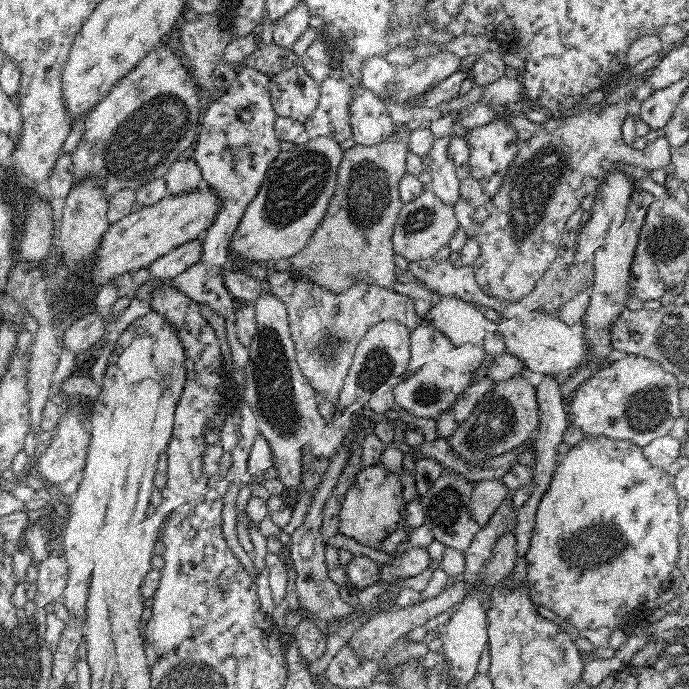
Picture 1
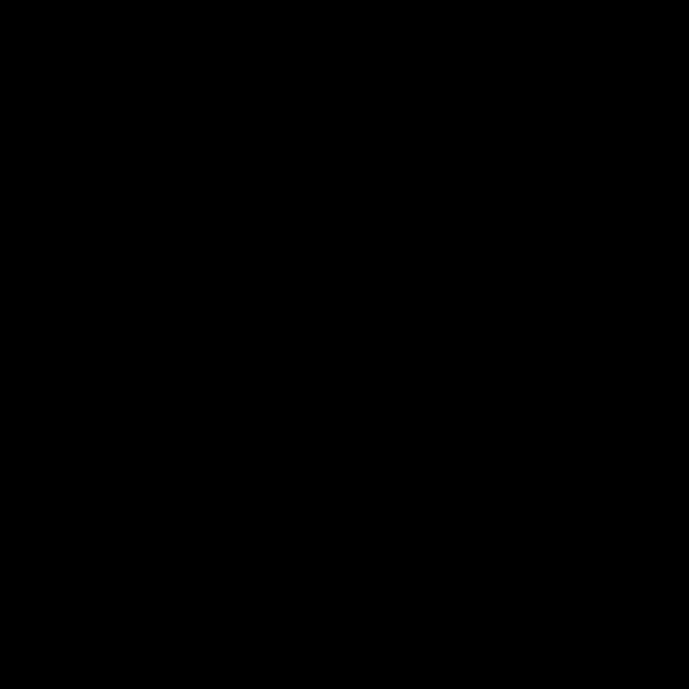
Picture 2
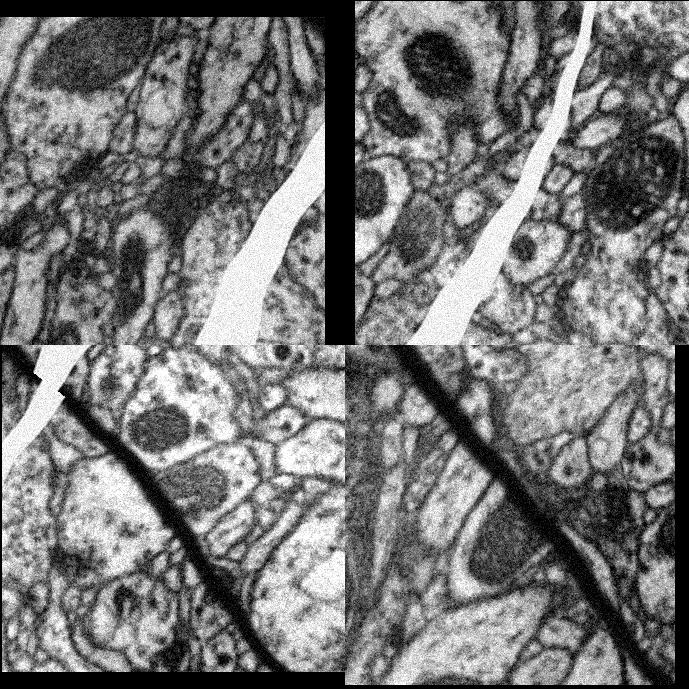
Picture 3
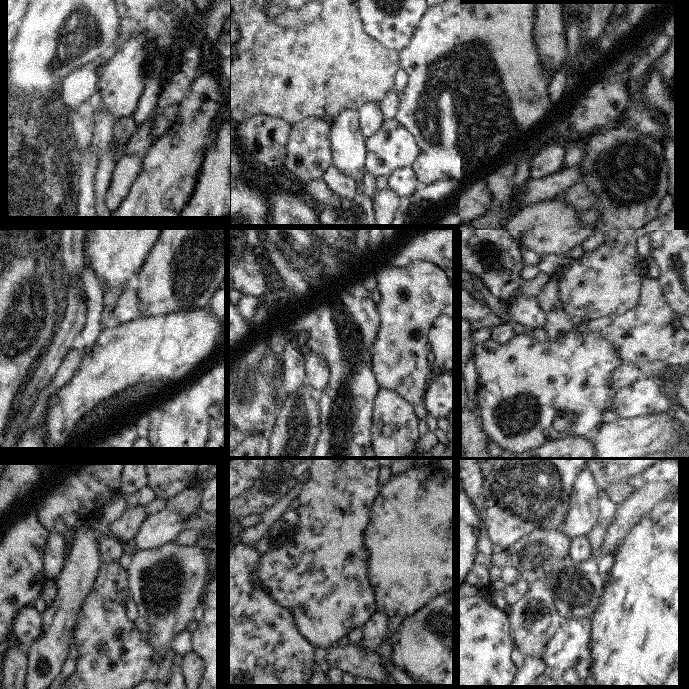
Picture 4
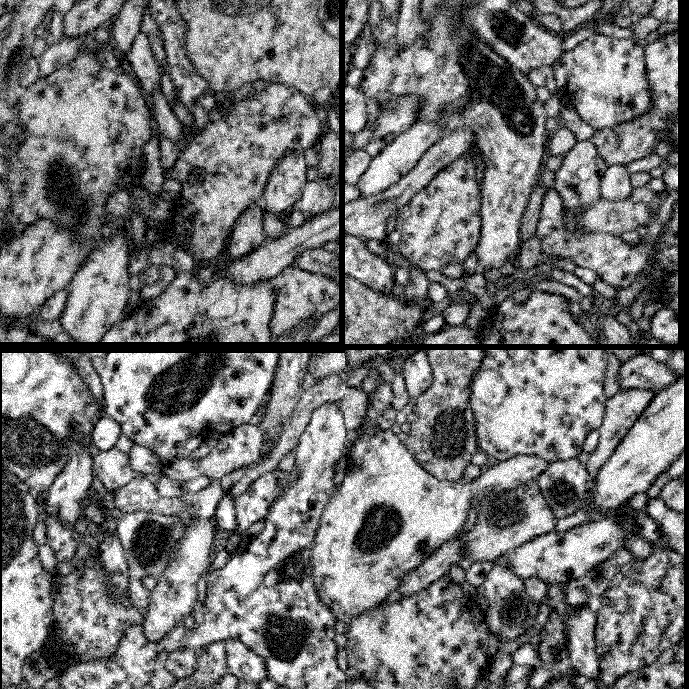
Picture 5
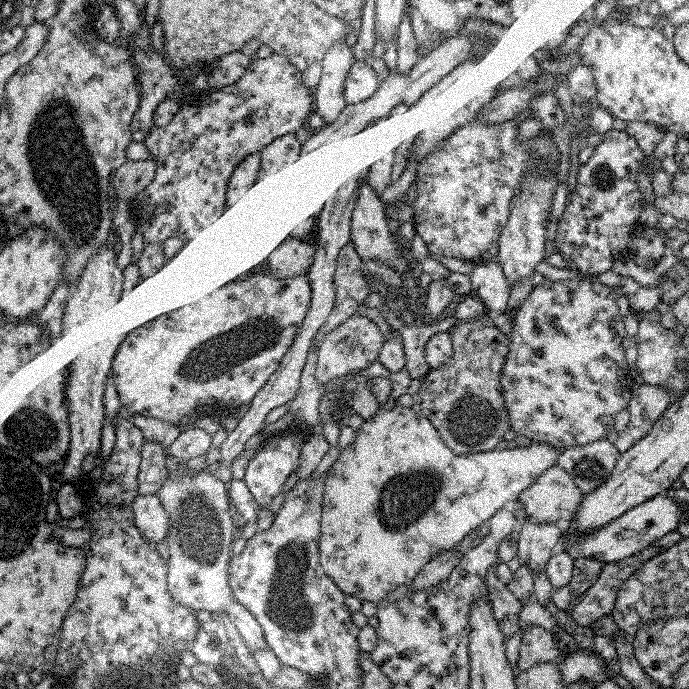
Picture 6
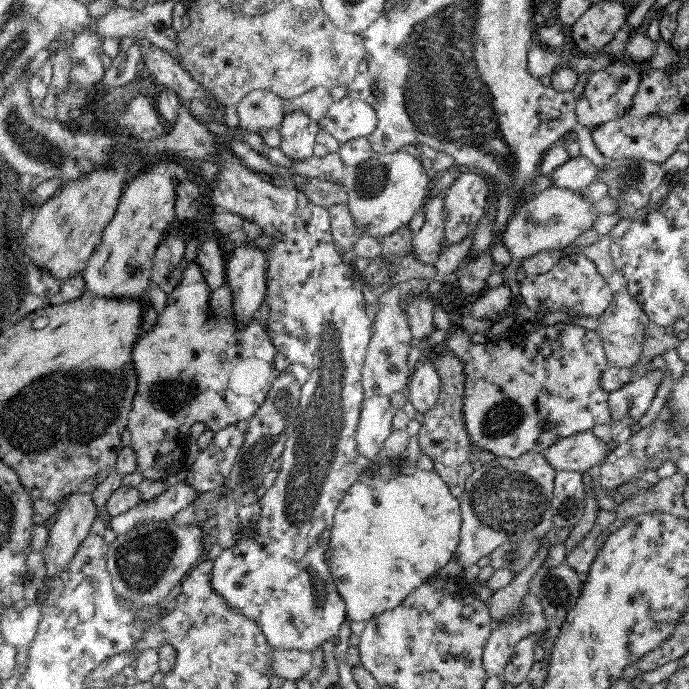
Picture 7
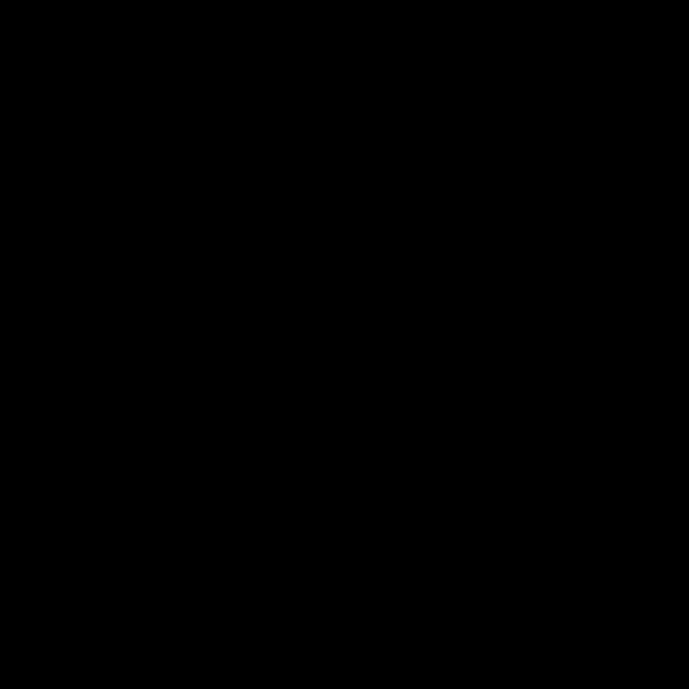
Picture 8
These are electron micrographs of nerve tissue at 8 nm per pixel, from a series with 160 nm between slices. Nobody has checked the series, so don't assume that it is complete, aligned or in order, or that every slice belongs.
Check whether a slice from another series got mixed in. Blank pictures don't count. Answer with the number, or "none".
none

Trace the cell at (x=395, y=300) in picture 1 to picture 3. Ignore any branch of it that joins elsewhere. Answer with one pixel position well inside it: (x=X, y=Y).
(x=359, y=291)

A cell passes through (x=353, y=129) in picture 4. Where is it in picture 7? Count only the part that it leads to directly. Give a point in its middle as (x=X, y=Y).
(x=297, y=132)

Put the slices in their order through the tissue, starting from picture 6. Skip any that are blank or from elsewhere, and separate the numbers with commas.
6, 5, 7, 4, 3, 1

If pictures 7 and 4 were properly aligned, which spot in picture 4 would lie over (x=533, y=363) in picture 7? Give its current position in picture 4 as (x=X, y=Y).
(x=560, y=355)

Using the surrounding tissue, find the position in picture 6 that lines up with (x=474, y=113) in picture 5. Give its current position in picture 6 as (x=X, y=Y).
(x=491, y=98)

